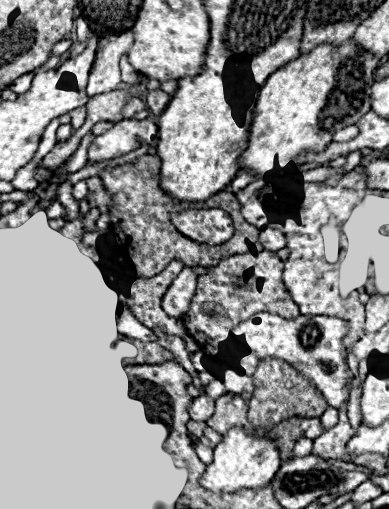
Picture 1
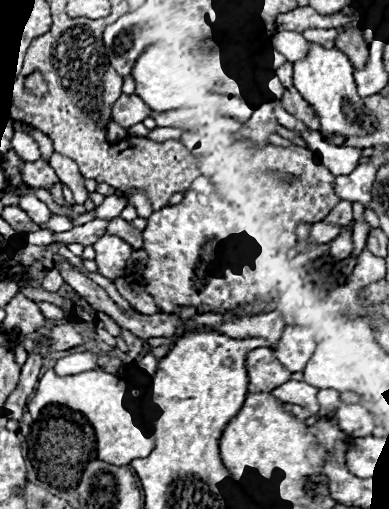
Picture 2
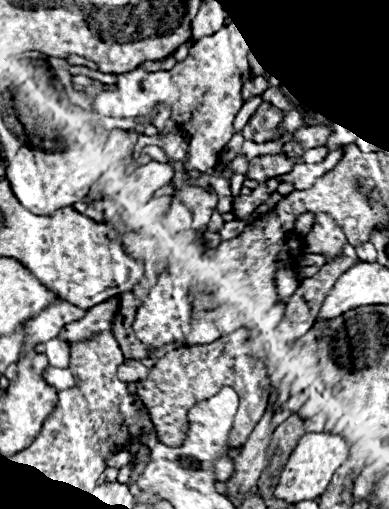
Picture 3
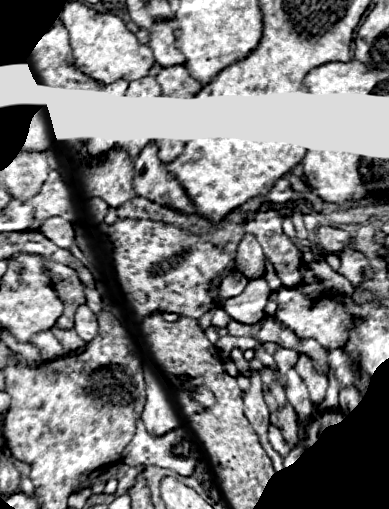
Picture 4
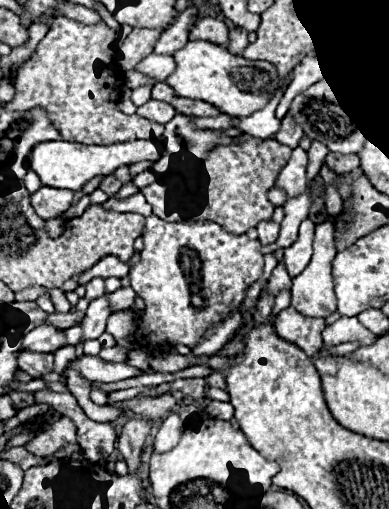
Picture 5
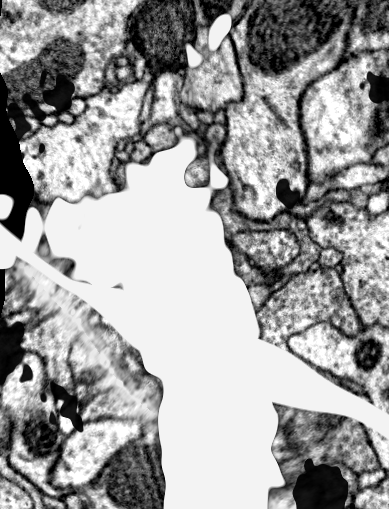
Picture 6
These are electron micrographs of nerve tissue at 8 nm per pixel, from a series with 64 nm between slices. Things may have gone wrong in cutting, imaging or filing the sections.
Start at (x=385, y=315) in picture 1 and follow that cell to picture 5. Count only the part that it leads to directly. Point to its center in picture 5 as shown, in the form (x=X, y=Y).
(x=387, y=169)

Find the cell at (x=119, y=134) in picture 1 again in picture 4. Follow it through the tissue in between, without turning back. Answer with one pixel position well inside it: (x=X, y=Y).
(x=278, y=246)

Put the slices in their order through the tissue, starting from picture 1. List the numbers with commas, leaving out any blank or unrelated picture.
1, 6, 3, 4, 2, 5

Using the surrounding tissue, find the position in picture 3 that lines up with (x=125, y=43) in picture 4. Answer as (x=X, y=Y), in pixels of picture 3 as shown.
(x=20, y=388)

